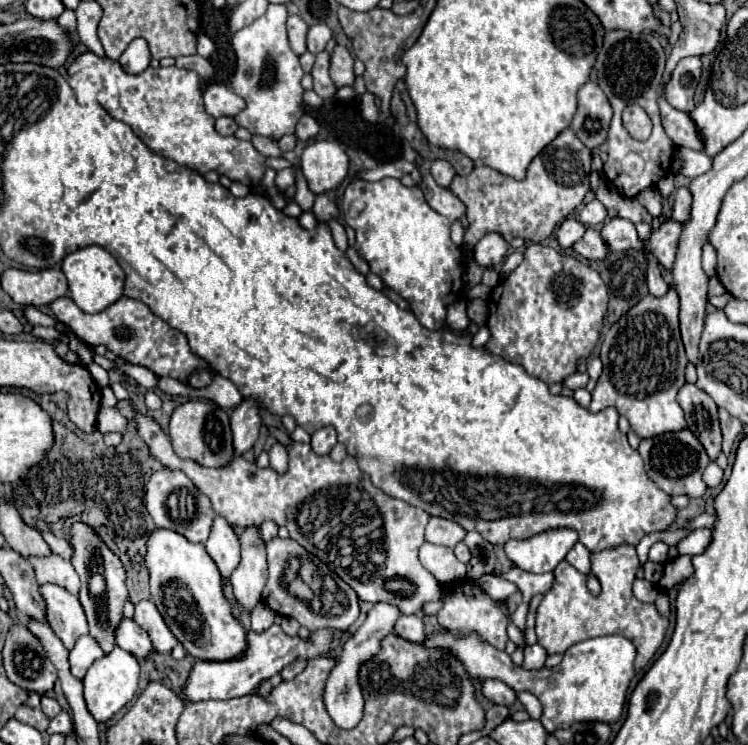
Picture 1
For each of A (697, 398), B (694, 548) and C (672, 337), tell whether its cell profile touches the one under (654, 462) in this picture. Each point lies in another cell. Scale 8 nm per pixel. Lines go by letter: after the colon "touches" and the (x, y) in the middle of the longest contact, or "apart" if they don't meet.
A: touches (700, 443)
B: apart
C: touches (664, 433)

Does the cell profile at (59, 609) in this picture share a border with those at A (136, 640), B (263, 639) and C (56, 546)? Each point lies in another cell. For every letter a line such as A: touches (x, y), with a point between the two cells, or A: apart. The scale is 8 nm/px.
A: apart
B: apart
C: apart

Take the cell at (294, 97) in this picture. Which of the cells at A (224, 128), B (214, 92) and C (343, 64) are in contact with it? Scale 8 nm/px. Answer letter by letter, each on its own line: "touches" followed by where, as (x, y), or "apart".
A: touches (235, 122)
B: touches (236, 95)
C: apart

